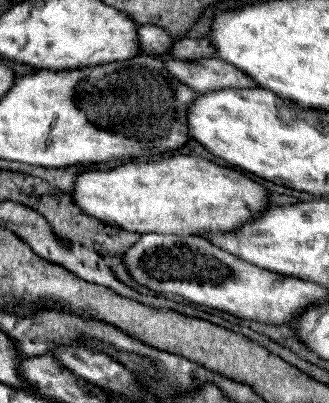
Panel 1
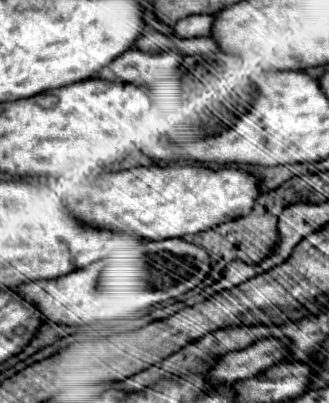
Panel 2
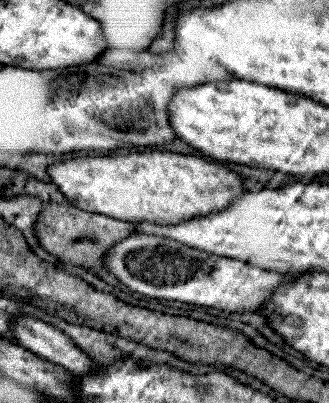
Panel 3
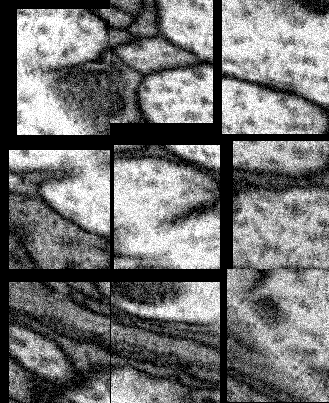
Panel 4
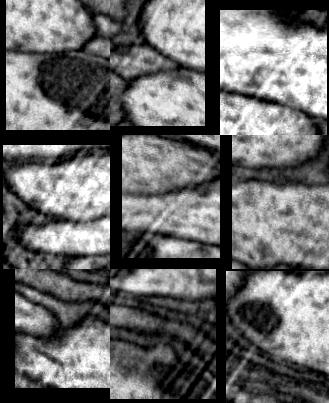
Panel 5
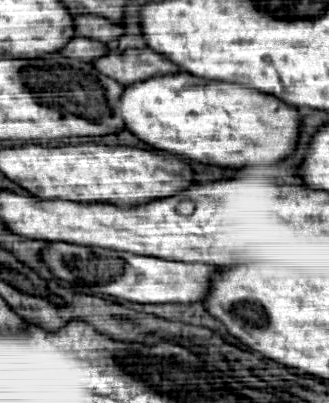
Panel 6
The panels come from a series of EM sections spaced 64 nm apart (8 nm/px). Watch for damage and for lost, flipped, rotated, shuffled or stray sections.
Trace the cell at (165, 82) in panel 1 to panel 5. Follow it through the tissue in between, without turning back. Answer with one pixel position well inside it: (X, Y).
(74, 95)

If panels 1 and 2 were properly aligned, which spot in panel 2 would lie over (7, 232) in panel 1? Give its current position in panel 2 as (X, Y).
(308, 239)

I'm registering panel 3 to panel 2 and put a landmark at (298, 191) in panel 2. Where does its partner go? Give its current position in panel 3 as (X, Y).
(27, 185)

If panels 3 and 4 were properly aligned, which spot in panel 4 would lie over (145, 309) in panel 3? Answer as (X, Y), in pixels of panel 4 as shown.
(145, 330)

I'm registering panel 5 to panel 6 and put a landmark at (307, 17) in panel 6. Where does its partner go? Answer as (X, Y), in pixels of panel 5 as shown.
(315, 26)

